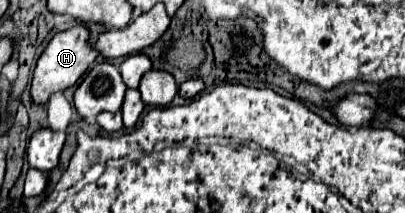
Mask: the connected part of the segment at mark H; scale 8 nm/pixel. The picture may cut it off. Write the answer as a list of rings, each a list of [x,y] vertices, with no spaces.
[[[74,25],[72,29],[60,31],[56,33],[50,43],[46,45],[46,49],[42,51],[36,69],[34,69],[34,77],[32,77],[32,99],[38,105],[48,103],[50,95],[56,91],[64,91],[72,85],[76,85],[76,81],[88,71],[88,67],[94,63],[94,59],[98,57],[98,53],[90,47],[88,43],[88,29],[84,25]]]

